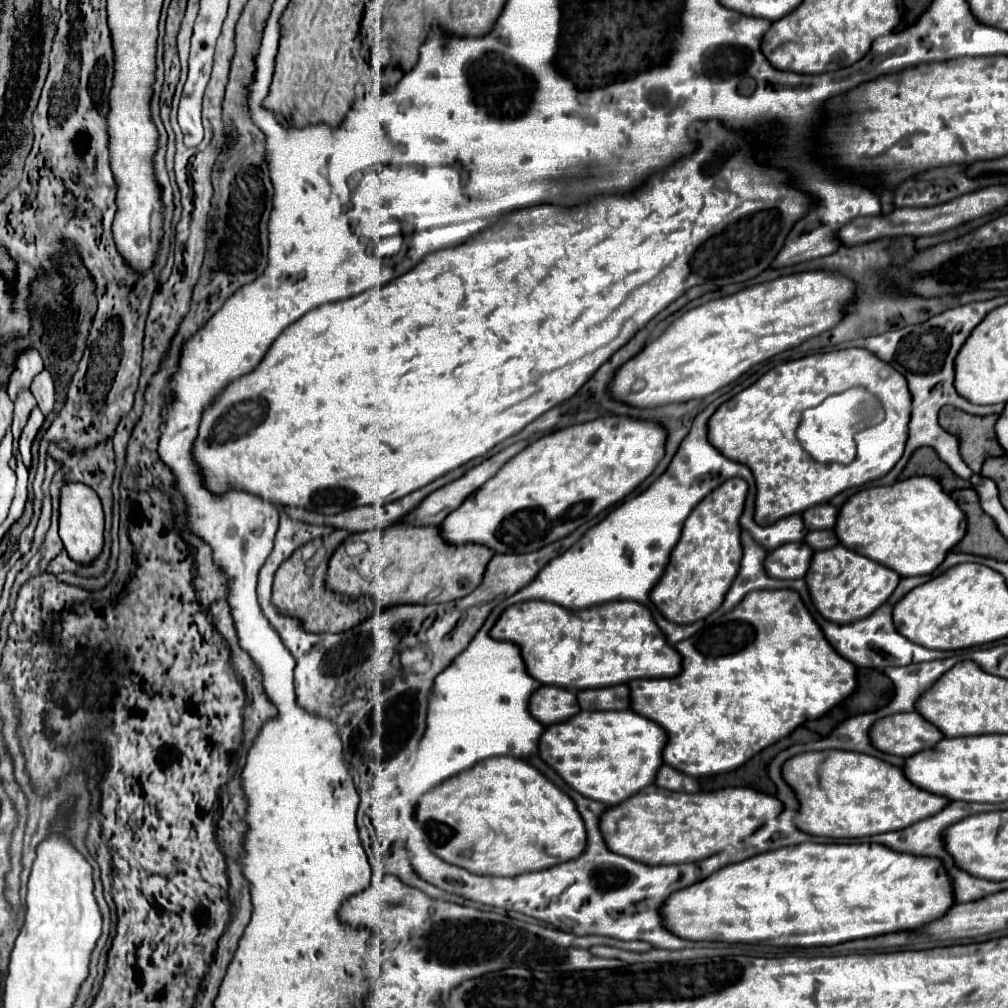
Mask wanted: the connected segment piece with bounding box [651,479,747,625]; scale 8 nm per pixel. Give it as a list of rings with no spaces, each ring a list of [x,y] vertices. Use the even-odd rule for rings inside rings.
[[[729,479],[711,491],[685,519],[681,539],[669,555],[665,573],[651,589],[651,601],[667,621],[687,625],[711,615],[723,603],[723,595],[731,587],[741,563],[739,515],[743,513],[745,497],[747,481]]]

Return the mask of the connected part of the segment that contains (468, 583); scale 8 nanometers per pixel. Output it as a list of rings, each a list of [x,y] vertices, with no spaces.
[[[391,525],[383,531],[365,531],[359,533],[357,539],[367,543],[367,551],[359,557],[339,555],[341,549],[335,549],[331,559],[327,561],[327,587],[331,587],[333,593],[345,595],[347,599],[357,599],[361,595],[369,595],[375,599],[377,609],[387,609],[393,605],[425,605],[425,603],[447,603],[455,601],[459,597],[469,595],[483,579],[485,567],[489,559],[495,555],[491,549],[483,545],[449,545],[441,539],[439,527],[415,527],[415,525]]]

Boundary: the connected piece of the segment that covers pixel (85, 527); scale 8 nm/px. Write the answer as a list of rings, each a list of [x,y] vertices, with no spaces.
[[[65,483],[59,495],[59,535],[69,557],[77,563],[91,563],[103,549],[103,509],[97,493],[83,483]]]

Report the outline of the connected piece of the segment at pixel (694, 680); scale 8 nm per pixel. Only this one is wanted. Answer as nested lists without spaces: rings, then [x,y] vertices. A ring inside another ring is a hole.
[[[777,589],[777,591],[751,591],[749,595],[745,595],[743,603],[739,603],[739,607],[735,607],[735,611],[725,613],[719,623],[705,627],[703,631],[695,633],[693,637],[679,641],[675,645],[675,649],[679,651],[679,655],[683,657],[681,663],[681,673],[675,677],[667,677],[667,679],[635,679],[629,683],[629,691],[631,691],[631,709],[651,721],[655,721],[657,725],[661,725],[667,733],[667,745],[663,749],[663,763],[671,765],[673,769],[691,775],[691,777],[705,777],[705,775],[717,775],[723,771],[731,771],[741,767],[747,759],[751,759],[753,755],[757,755],[759,751],[763,751],[765,747],[777,743],[779,739],[787,737],[793,729],[797,729],[799,725],[803,725],[805,721],[811,719],[819,719],[823,717],[829,709],[833,709],[837,703],[841,703],[845,697],[849,697],[857,685],[855,681],[855,667],[851,661],[839,657],[839,653],[827,643],[827,639],[823,639],[823,631],[819,631],[819,625],[815,623],[815,619],[811,617],[811,613],[807,611],[807,607],[803,605],[803,601],[799,599],[799,593],[791,591],[791,589]]]

